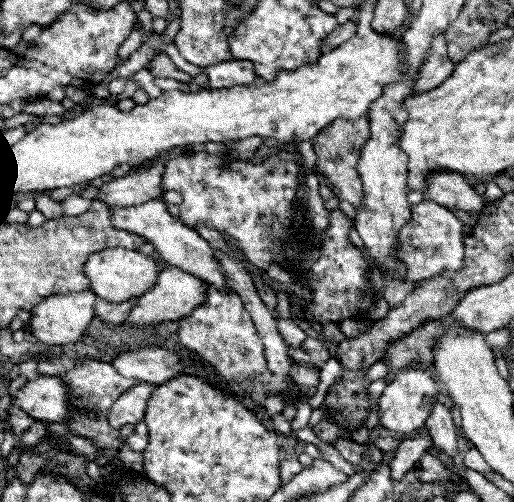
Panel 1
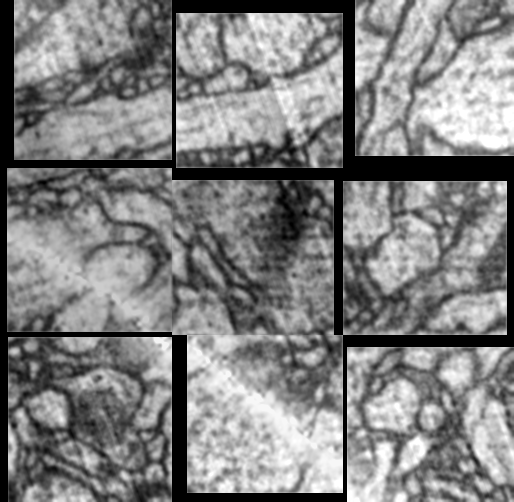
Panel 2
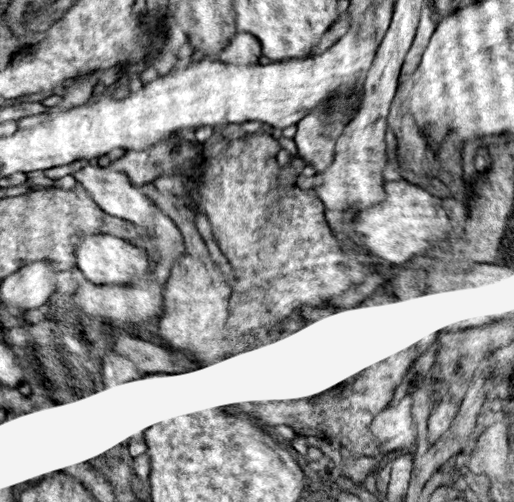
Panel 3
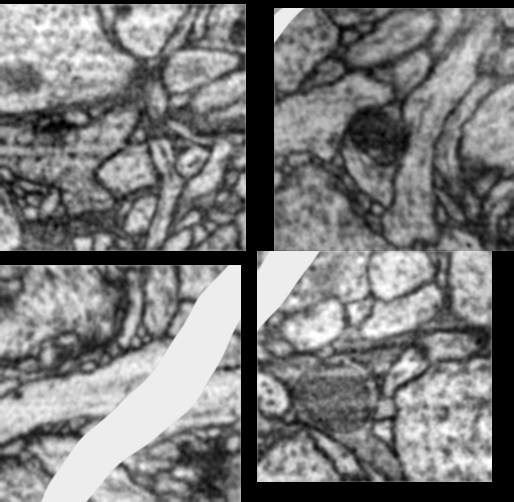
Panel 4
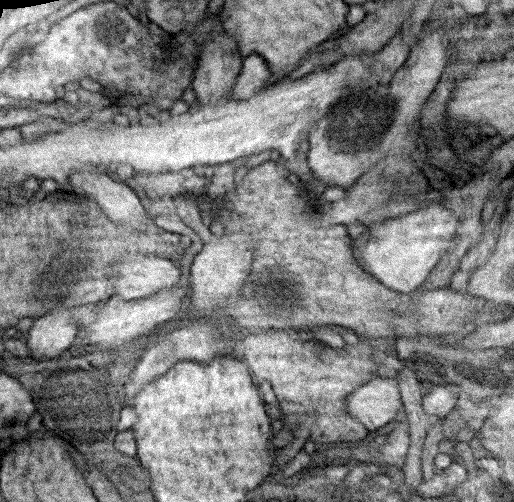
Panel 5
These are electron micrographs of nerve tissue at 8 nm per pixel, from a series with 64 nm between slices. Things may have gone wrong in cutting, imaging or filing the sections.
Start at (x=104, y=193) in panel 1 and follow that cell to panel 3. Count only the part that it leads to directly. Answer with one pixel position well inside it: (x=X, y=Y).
(x=139, y=167)

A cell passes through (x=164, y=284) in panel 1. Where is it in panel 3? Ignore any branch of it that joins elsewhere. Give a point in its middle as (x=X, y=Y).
(x=124, y=304)

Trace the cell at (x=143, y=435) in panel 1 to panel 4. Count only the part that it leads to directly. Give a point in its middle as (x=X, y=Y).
(x=383, y=428)

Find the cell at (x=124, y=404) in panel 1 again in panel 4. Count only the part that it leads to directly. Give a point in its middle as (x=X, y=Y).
(x=410, y=366)

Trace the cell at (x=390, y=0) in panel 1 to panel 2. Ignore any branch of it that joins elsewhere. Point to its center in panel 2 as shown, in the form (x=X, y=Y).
(x=387, y=10)

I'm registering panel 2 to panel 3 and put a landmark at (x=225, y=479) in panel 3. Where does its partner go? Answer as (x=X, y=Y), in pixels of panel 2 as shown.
(x=243, y=450)

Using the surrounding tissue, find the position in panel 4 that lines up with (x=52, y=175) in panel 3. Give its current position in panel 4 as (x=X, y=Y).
(x=8, y=451)

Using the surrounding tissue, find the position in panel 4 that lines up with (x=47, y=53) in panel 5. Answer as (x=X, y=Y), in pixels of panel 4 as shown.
(x=26, y=304)

